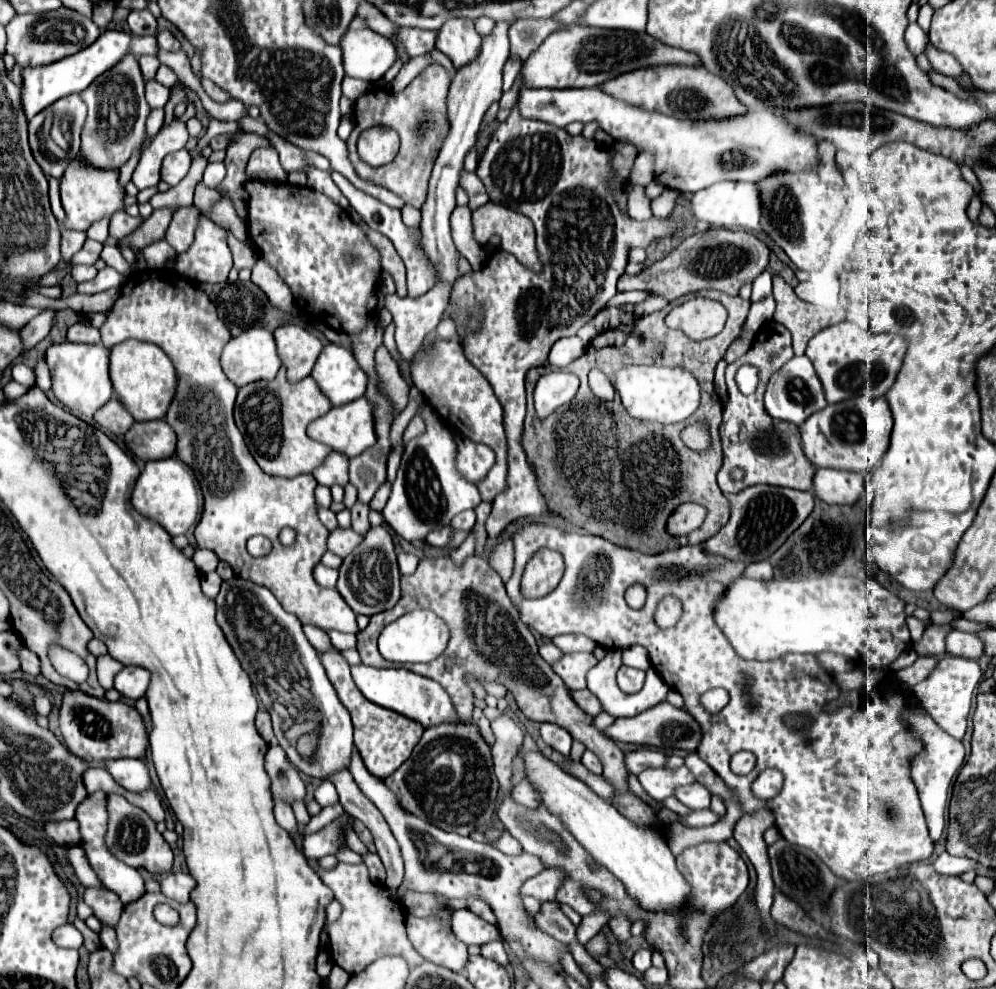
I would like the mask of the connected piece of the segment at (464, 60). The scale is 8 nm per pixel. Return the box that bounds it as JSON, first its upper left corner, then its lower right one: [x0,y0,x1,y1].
[435,18,481,68]

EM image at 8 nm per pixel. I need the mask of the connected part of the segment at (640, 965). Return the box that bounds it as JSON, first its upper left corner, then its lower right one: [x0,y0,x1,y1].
[633,948,651,972]

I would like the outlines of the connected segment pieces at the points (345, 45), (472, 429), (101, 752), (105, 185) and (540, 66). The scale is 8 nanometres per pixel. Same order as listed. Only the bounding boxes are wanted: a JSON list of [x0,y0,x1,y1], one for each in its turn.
[[339,30,395,82],[411,340,507,500],[59,690,147,762],[61,156,125,230],[521,26,701,88]]

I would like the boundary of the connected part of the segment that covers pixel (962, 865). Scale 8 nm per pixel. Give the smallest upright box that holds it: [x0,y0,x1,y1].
[933,852,977,876]

